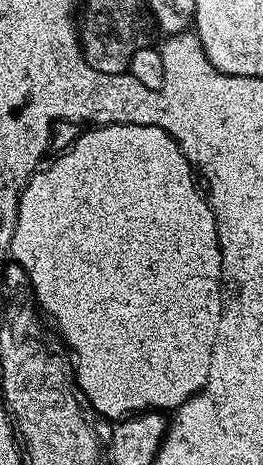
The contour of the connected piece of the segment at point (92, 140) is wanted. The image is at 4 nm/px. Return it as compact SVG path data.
M104 128L104 132L84 136L84 140L76 144L76 152L72 152L72 156L64 156L56 168L44 172L44 176L36 176L36 180L32 180L32 188L25 192L20 232L16 233L16 256L20 256L20 260L24 260L24 268L32 272L36 292L40 292L40 304L48 304L48 308L60 316L64 332L68 332L68 340L76 344L76 352L80 352L80 384L88 388L88 396L95 402L96 410L105 413L111 420L145 413L153 406L160 410L175 410L204 389L210 374L212 353L216 350L218 322L224 305L222 254L212 205L198 183L192 163L185 158L173 136L164 136L164 132L156 132L156 128Z

